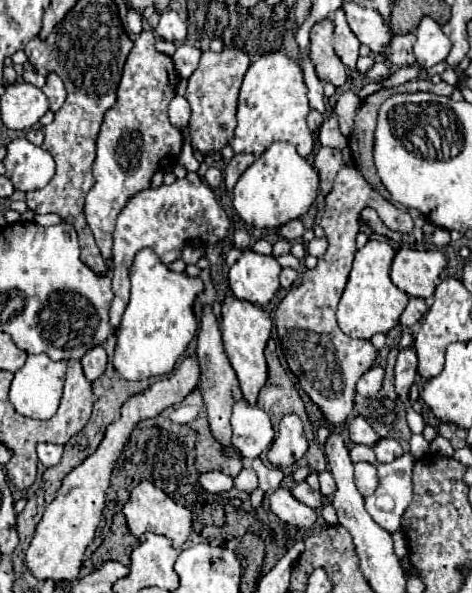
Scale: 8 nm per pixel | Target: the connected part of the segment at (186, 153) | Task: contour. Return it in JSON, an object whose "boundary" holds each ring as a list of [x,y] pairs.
{"boundary":[[[184,142],[184,146],[182,146],[178,164],[184,166],[188,172],[198,172],[198,168],[200,168],[200,162],[194,158],[194,152],[192,152],[192,148],[190,148],[188,142]]]}

